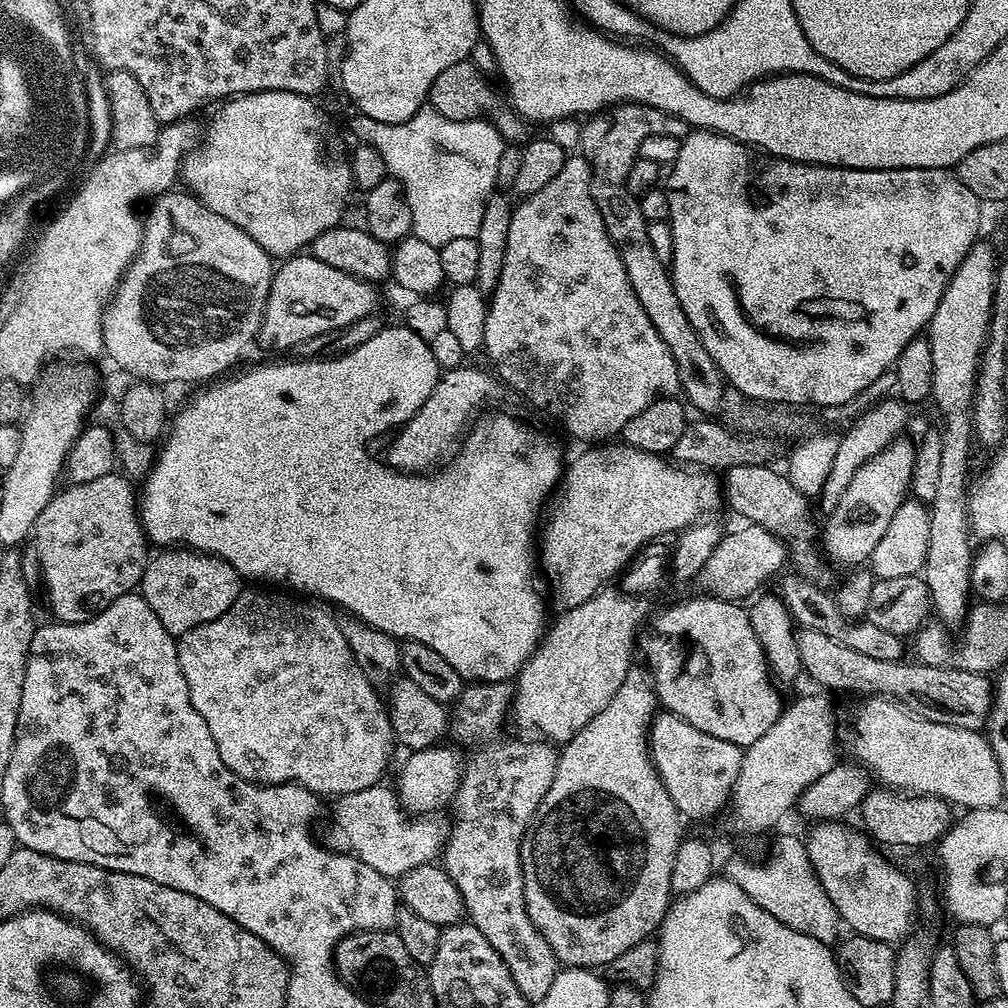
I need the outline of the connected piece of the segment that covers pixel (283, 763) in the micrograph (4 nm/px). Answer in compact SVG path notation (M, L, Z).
M241 591L240 597L234 602L234 606L230 606L230 610L226 610L226 614L222 614L218 618L214 618L214 622L206 622L202 626L194 626L194 630L190 630L185 636L179 637L176 649L178 650L178 662L182 666L182 674L186 678L186 686L190 690L190 702L194 702L194 710L198 710L198 714L202 714L202 718L206 718L206 726L210 726L210 738L214 738L214 746L218 746L218 754L222 758L222 762L230 771L242 780L249 780L255 784L300 784L304 788L309 788L311 792L319 794L321 797L339 798L346 794L354 794L358 790L366 790L370 786L381 783L385 778L384 771L388 768L388 759L392 756L392 748L394 749L394 737L392 734L392 723L388 717L388 708L382 699L381 693L373 688L372 683L366 678L366 674L362 674L362 670L358 666L358 662L354 658L354 654L350 650L350 646L346 642L346 638L342 634L340 624L332 621L326 613L320 608L315 608L315 603L305 602L300 598L292 598L296 600L287 600L284 596L271 596L268 592L248 592Z

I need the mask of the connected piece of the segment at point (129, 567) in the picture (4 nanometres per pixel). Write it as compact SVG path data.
M113 470L106 474L105 477L97 478L92 482L82 482L81 484L73 484L63 490L57 491L52 500L46 506L46 510L42 510L42 514L38 514L36 519L36 527L34 529L34 543L40 561L42 562L42 588L48 591L48 604L52 607L52 612L57 621L62 624L77 624L78 622L86 622L95 613L106 610L115 600L122 598L127 592L133 591L139 585L140 579L144 576L144 568L148 565L150 559L150 545L144 535L144 525L140 523L140 514L138 511L138 492L134 487L133 481L127 475L121 474L119 471Z

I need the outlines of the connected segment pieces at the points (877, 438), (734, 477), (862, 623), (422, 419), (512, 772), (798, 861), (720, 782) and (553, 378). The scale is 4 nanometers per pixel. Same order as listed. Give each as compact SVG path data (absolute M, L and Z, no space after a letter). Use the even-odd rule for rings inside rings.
M899 398L880 400L873 408L866 409L845 430L844 436L839 437L838 452L834 454L834 462L830 465L830 474L826 474L826 482L818 493L821 513L832 512L834 506L838 506L838 498L842 498L842 494L846 490L846 486L850 486L854 474L858 474L858 466L870 462L870 458L874 458L874 454L881 452L887 444L891 444L903 433L900 431L908 424L908 411L910 411L909 405Z
M759 464L758 466L734 466L727 469L722 476L722 496L734 511L750 524L757 524L770 530L785 542L800 540L794 548L794 560L806 567L816 564L816 556L812 553L812 544L808 539L812 536L812 524L808 521L809 497L803 496L783 471L775 472L775 467Z
M794 574L786 575L780 582L777 593L780 599L787 606L793 621L800 628L818 630L819 633L826 634L831 640L836 640L839 644L849 646L852 650L857 650L860 654L867 654L870 658L881 659L882 662L898 661L905 657L905 641L898 635L894 635L888 630L879 629L867 620L848 621L836 604L835 597L828 595L818 586L810 581Z
M468 367L447 369L434 386L430 398L426 398L420 409L391 437L392 445L386 457L388 467L405 474L420 474L435 469L441 461L457 451L470 425L481 415L482 409L488 406L483 404L500 396L501 385L491 371L488 373L480 368Z
M503 680L502 682L494 682L493 684L482 684L479 682L472 682L469 683L466 687L463 688L463 690L460 691L460 696L455 700L455 702L451 705L450 708L450 732L451 735L456 735L458 739L461 740L464 744L480 744L483 742L483 740L488 740L485 742L484 745L481 746L480 749L477 750L476 753L473 754L472 757L467 757L466 763L463 765L461 774L460 774L460 785L458 786L456 790L455 796L452 797L450 801L450 809L452 808L452 828L450 824L450 831L447 833L446 836L446 843L444 846L444 850L442 853L442 867L443 870L450 876L450 878L453 880L454 884L457 886L458 891L460 894L462 894L462 902L464 903L464 911L466 913L467 919L470 921L471 924L475 926L478 930L482 930L482 938L486 938L486 942L490 942L490 946L494 946L494 950L498 950L498 954L502 958L502 962L506 962L506 966L510 970L510 974L514 978L514 986L518 986L518 990L522 990L522 994L526 999L529 1000L529 1002L539 1002L541 1000L544 1000L546 998L546 990L550 990L551 984L554 983L554 978L556 977L556 973L558 971L558 961L556 959L556 955L554 954L554 950L550 950L550 942L546 942L546 938L542 938L542 934L536 929L534 926L534 922L530 922L530 914L526 914L526 910L524 909L524 879L522 878L522 862L520 861L520 847L522 846L522 838L526 834L526 830L530 826L530 822L534 818L534 814L538 810L538 806L542 802L542 798L546 798L546 790L550 790L550 782L554 782L554 774L556 773L556 762L558 759L558 752L555 747L551 743L545 742L543 739L540 738L516 738L520 740L492 740L495 738L496 735L500 732L500 727L504 724L504 719L507 721L510 716L510 709L512 706L512 697L514 695L514 688L509 681Z
M798 835L780 836L772 848L773 856L764 860L732 860L728 864L727 879L732 880L766 914L781 916L786 926L798 930L802 934L810 934L810 938L818 938L818 942L829 946L841 939L842 921L834 902L830 902L828 891L820 885L820 879L812 871L808 863L808 854L804 851L804 841ZM780 884L788 884L780 892Z
M661 711L648 730L648 750L660 781L666 786L681 817L704 820L729 807L732 785L736 783L744 757L734 742L714 738L714 734L690 726L690 722L680 716Z
M582 154L569 155L564 161L562 170L538 194L523 197L513 207L510 218L510 238L506 238L506 259L502 262L502 274L496 283L495 292L491 293L487 301L485 314L485 336L482 347L483 354L488 355L488 360L493 364L495 375L505 385L509 384L520 396L525 396L534 407L548 416L564 423L564 428L576 440L584 442L608 442L619 437L624 431L626 422L634 418L659 400L675 397L680 392L678 382L678 366L674 366L674 354L658 338L658 330L654 330L654 322L646 318L646 310L642 310L642 302L638 302L638 294L630 286L630 278L626 278L626 266L622 266L620 251L614 246L610 234L606 234L606 226L602 222L602 214L598 214L596 197L592 194L592 168L588 159Z

